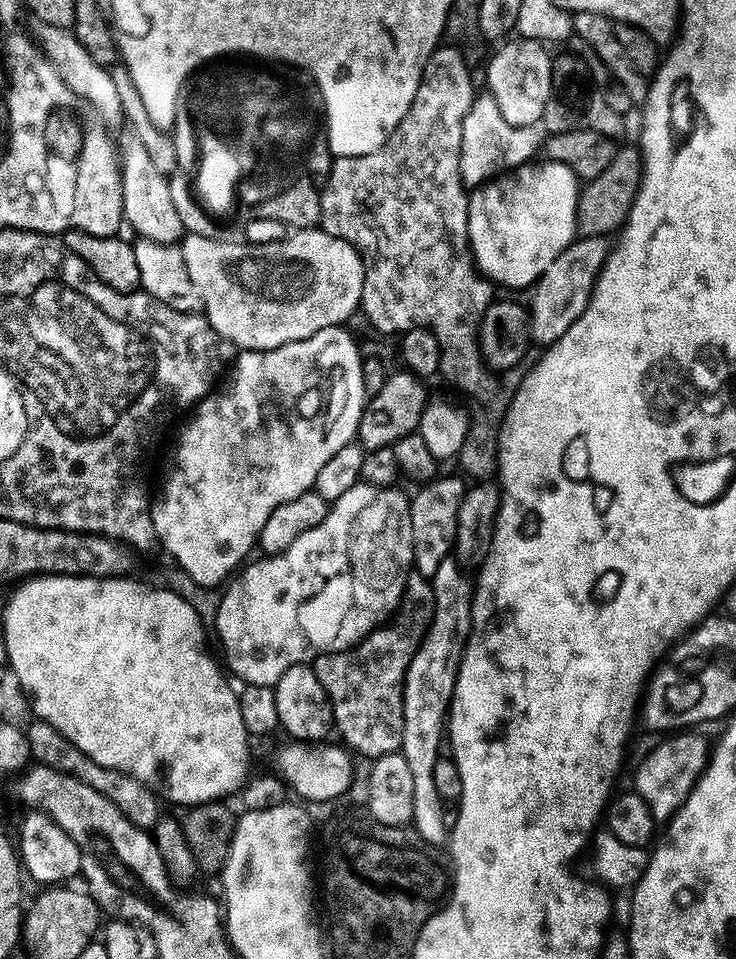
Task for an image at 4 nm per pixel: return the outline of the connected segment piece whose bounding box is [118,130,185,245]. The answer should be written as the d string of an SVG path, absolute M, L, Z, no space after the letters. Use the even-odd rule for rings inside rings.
M126 130L118 140L118 159L123 182L123 212L125 223L143 240L162 242L163 245L179 243L185 235L180 217L173 205L169 177L159 173L141 138L133 130Z

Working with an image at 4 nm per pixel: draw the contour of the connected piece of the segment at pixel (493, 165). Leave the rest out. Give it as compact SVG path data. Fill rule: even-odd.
M489 94L477 95L462 122L462 154L460 173L465 186L485 184L493 176L503 176L513 168L529 163L542 148L542 136L535 127L511 125L502 118L498 103Z

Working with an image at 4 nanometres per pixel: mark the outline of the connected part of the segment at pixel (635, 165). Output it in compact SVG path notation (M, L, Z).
M617 147L610 166L598 174L598 178L587 181L581 187L578 206L576 207L576 230L581 237L611 237L617 230L624 227L624 219L630 214L630 206L638 194L638 186L644 177L644 163L640 157L639 147Z

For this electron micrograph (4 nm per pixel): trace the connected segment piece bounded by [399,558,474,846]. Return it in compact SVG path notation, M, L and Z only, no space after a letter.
M455 559L441 562L430 577L434 618L414 654L404 679L404 721L400 755L406 758L414 781L414 814L411 827L425 844L447 845L450 840L450 820L444 817L444 799L434 787L434 766L442 758L440 744L446 740L448 707L452 704L454 682L460 659L472 629L472 590L474 580Z

